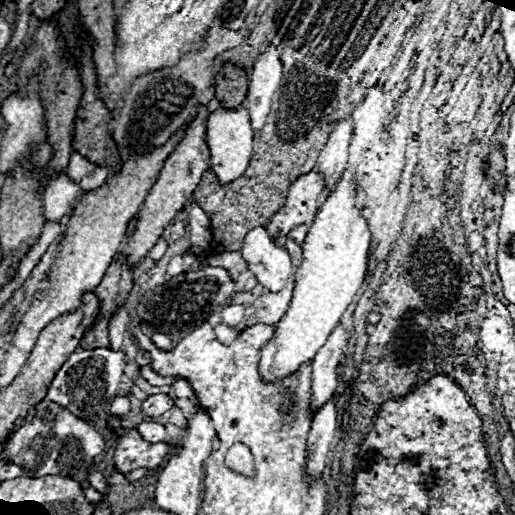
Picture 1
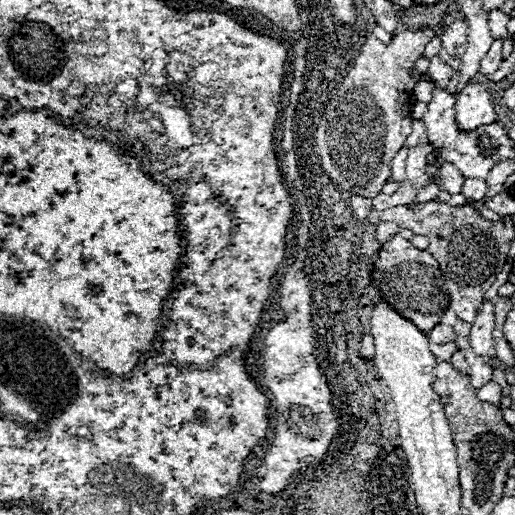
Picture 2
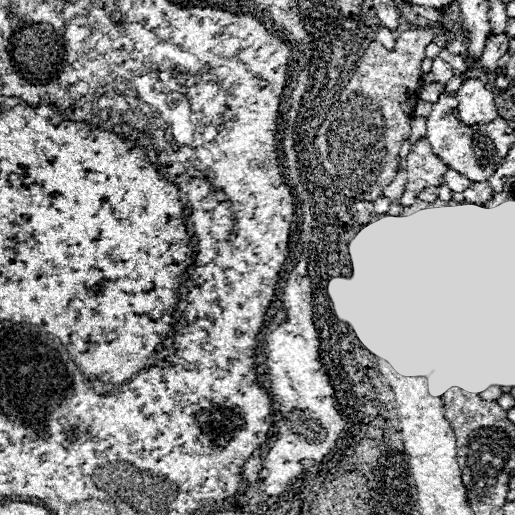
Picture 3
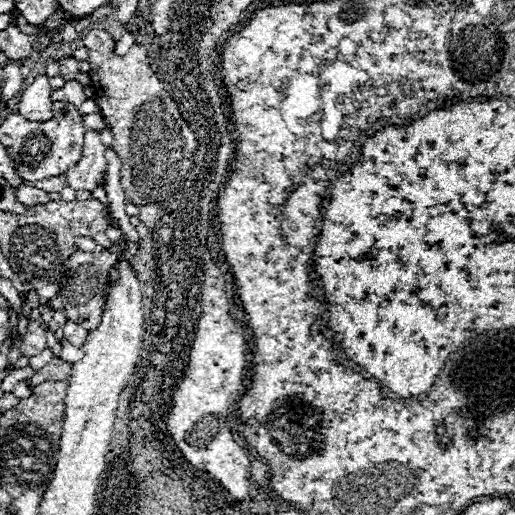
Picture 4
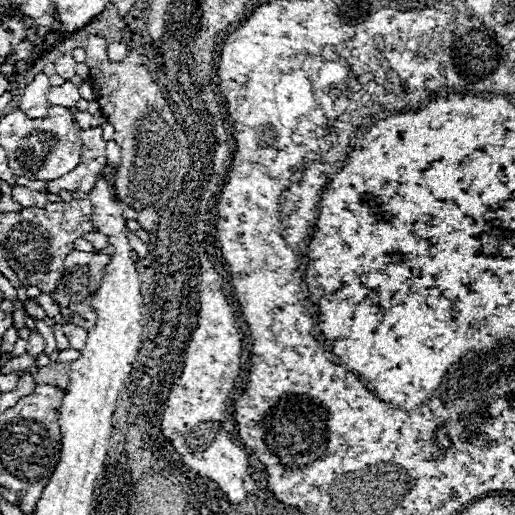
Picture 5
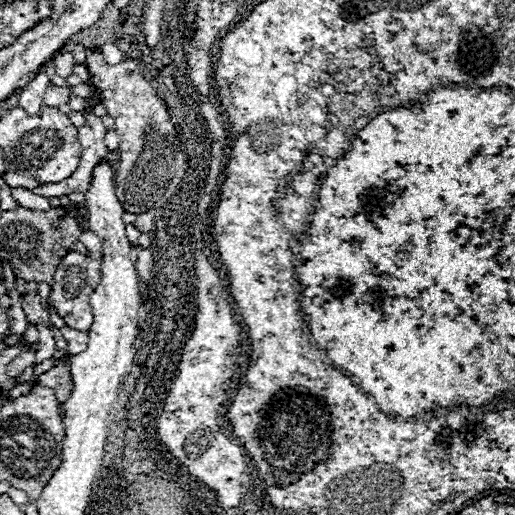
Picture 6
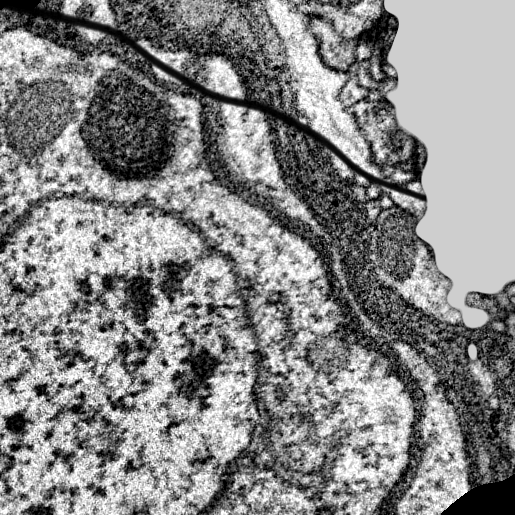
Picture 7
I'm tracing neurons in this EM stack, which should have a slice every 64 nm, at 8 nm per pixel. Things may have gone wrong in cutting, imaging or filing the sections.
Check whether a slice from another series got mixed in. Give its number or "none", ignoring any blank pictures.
1

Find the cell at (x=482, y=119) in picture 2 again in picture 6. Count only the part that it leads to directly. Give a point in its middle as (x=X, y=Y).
(x=32, y=99)

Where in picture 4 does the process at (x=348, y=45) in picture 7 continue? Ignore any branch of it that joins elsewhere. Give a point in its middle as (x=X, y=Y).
(x=57, y=370)

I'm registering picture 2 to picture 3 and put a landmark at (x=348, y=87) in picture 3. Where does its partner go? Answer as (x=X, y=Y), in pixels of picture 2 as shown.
(x=348, y=87)

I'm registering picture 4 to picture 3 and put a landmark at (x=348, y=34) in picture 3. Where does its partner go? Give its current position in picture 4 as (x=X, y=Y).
(x=166, y=34)

